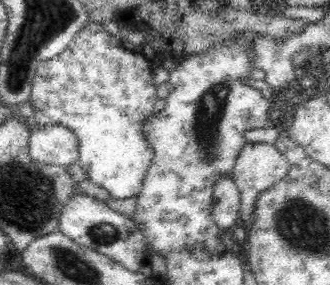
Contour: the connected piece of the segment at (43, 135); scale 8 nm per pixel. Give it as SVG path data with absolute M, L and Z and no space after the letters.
M62 125L33 129L29 136L29 157L43 165L70 166L79 159L76 135Z

